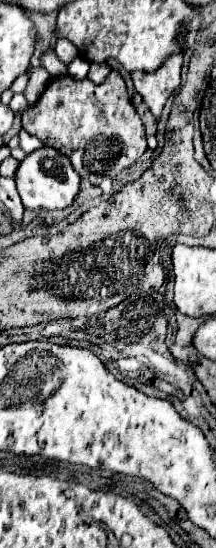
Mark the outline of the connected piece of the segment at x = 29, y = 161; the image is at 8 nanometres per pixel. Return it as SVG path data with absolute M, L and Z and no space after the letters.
M44 146L40 150L34 150L20 162L20 168L16 172L16 186L18 186L18 194L22 198L24 208L60 210L60 208L68 208L74 202L74 198L78 196L80 176L74 172L70 160L64 154L60 154L58 150L54 150L50 146Z

